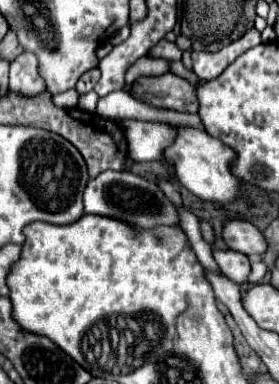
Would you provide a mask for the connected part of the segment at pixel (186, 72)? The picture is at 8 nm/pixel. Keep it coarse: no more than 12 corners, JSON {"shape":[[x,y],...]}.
{"shape":[[169,61],[171,73],[191,83],[205,83],[181,61]]}

